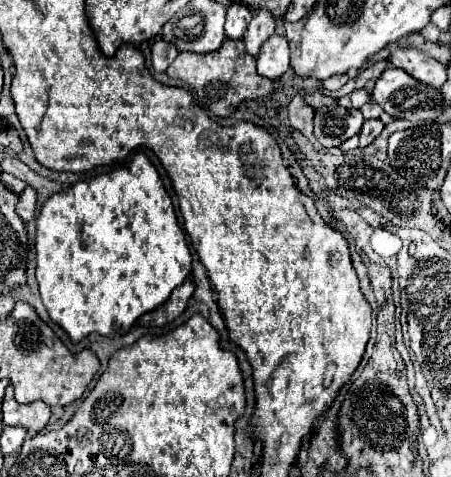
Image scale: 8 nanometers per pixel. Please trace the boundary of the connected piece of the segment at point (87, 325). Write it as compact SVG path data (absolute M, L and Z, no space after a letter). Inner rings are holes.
M137 153L133 157L133 161L129 165L125 165L123 169L97 175L91 181L81 181L81 183L73 185L71 189L61 191L61 193L55 193L53 197L49 197L49 201L41 209L41 215L37 217L37 241L35 241L35 249L37 249L37 281L39 281L39 291L41 291L43 305L47 307L49 317L75 343L81 341L83 337L87 337L89 333L115 335L117 331L129 329L135 323L135 319L139 319L143 313L149 313L155 307L159 307L163 301L167 301L167 297L171 295L171 291L175 287L179 287L191 275L191 253L189 253L189 247L185 243L185 235L183 235L183 231L181 231L181 227L177 223L177 215L175 215L175 209L173 209L171 197L163 189L163 183L161 183L161 177L159 177L157 169L151 165L149 157L143 155L143 153Z

